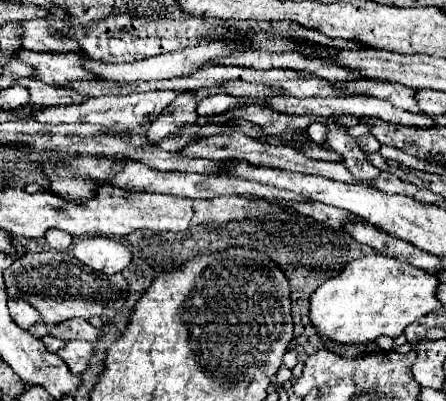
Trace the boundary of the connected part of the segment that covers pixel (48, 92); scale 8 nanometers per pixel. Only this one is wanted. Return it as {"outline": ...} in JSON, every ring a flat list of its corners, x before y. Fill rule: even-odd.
{"outline":[[20,78,16,82,30,90,30,104,64,106,64,104,76,104,82,100,82,96,78,92,72,92,70,88,64,88,64,86,46,84,46,82,34,80,34,78]]}

